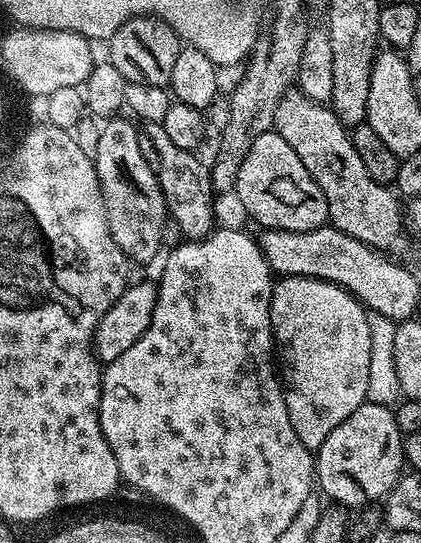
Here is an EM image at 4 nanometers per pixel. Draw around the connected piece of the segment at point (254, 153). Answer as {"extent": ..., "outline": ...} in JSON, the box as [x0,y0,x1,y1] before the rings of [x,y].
{"extent":[233,132,330,232],"outline":[[[273,132],[256,136],[256,144],[248,148],[233,193],[238,194],[239,204],[259,222],[259,227],[268,230],[304,232],[327,225],[330,217],[324,192],[320,192],[316,180],[308,176],[308,168],[300,164],[300,156],[292,152],[284,136]]]}

